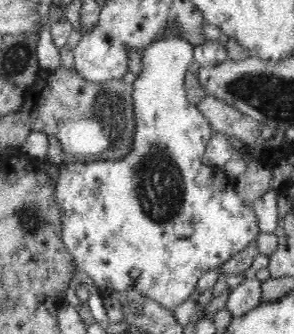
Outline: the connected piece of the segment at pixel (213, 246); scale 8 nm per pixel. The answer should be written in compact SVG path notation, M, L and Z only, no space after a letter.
M165 36L157 40L151 46L147 46L143 55L143 69L138 74L137 79L132 84L134 96L134 116L135 116L135 142L129 155L125 159L110 161L109 163L91 163L90 165L70 165L65 167L63 162L59 164L59 182L54 186L56 201L59 203L60 230L62 232L62 242L66 246L67 252L71 255L71 260L85 274L93 280L97 291L105 296L111 292L123 292L136 290L138 294L146 296L161 306L173 309L183 304L191 296L191 292L196 288L199 278L221 264L231 260L233 256L247 249L252 241L255 241L260 234L258 227L257 213L251 207L251 203L243 200L238 194L233 181L228 179L226 172L222 168L205 166L203 157L207 144L214 134L213 128L203 114L188 99L184 80L186 73L194 67L194 48L191 44L184 42L176 36Z

